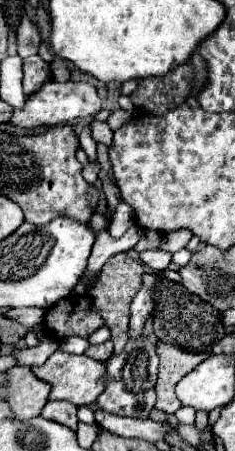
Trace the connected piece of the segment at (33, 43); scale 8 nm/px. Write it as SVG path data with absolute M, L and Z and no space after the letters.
M23 17L19 29L17 29L17 49L19 49L19 57L29 57L35 55L41 43L41 35L37 31L37 27L29 21L29 17Z

